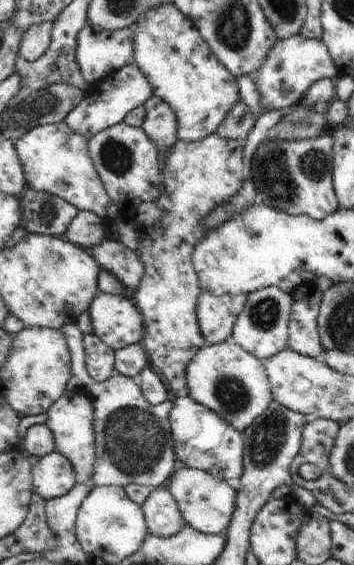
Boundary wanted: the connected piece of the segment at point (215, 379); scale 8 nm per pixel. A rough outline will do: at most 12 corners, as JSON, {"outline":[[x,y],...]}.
{"outline":[[232,340],[186,367],[194,402],[240,432],[273,401],[263,361]]}

